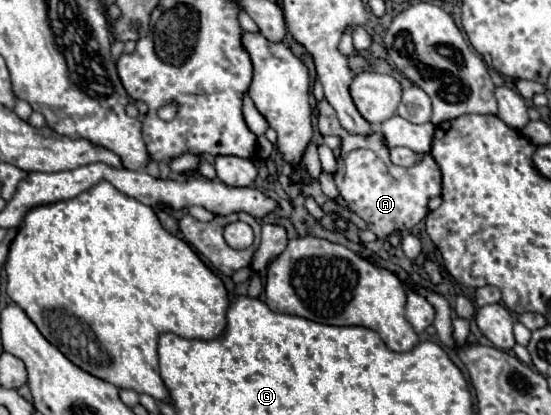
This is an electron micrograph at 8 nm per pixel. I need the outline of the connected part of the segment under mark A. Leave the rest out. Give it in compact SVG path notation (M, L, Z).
M357 149L345 157L343 179L341 171L333 179L349 209L357 213L379 239L387 239L391 233L397 231L411 231L427 217L429 199L441 193L441 171L431 155L423 155L419 163L407 169L391 169L389 163L381 161L379 153Z

